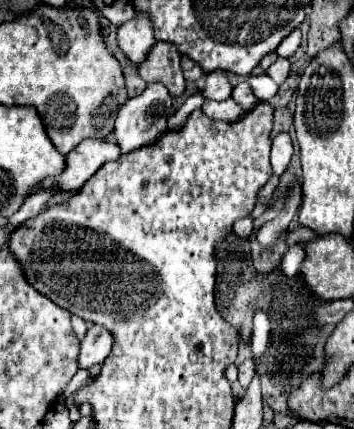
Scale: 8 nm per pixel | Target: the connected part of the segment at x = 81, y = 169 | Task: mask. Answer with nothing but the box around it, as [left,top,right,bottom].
[30,140,120,194]

